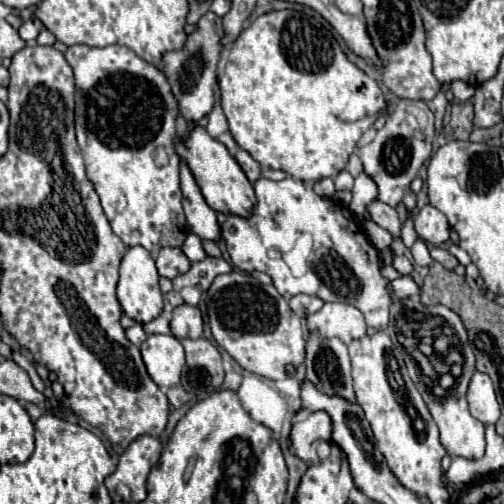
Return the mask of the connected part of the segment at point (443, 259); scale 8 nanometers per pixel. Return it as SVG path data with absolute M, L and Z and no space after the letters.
M430 247L430 255L432 255L434 261L444 265L448 271L454 271L458 267L458 259L452 253L448 253L446 249L442 249L442 247Z

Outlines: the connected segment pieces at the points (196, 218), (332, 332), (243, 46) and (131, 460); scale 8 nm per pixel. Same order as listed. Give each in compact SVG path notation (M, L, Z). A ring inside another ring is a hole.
M180 159L180 187L182 187L182 207L186 213L186 221L190 225L190 231L198 237L216 241L220 237L220 227L216 223L216 211L208 207L204 201L204 195L200 187L196 185L196 179L192 177L192 171L188 169L188 163Z
M324 303L320 311L308 315L308 329L318 329L326 337L340 337L350 343L366 335L366 321L354 305Z
M308 7L304 11L272 11L246 27L228 51L220 91L220 105L234 141L262 167L280 169L304 183L334 177L344 171L362 133L372 127L376 117L390 115L378 83L346 59L332 27Z
M142 435L134 439L128 449L120 455L118 467L112 475L106 477L106 487L112 495L116 495L118 485L126 485L132 493L132 501L140 503L146 497L146 477L152 467L158 463L162 453L160 439Z

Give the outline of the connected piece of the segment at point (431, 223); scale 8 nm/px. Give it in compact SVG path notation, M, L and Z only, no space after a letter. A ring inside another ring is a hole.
M424 205L416 213L414 229L420 239L424 239L426 243L432 243L432 245L442 245L450 239L450 225L448 225L444 213L434 209L432 205Z

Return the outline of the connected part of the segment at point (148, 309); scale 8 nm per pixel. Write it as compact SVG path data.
M130 247L120 265L120 281L118 281L118 301L122 305L124 315L132 317L138 325L146 325L154 321L164 307L164 299L158 287L158 269L154 257L144 247Z

